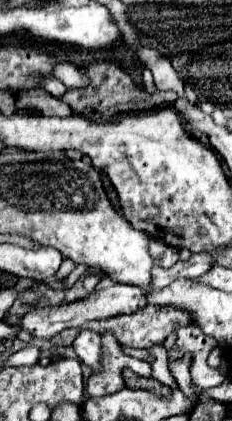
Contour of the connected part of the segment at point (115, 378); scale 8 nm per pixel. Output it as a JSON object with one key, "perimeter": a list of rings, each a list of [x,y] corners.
{"perimeter":[[[103,332],[103,334],[101,334],[101,346],[103,346],[103,360],[101,360],[101,366],[99,366],[99,370],[97,370],[97,372],[91,372],[91,376],[89,376],[89,378],[87,378],[87,382],[85,382],[87,398],[103,398],[103,396],[111,396],[111,394],[119,392],[119,390],[123,390],[123,388],[125,388],[125,382],[123,382],[121,372],[123,372],[124,368],[131,369],[139,376],[147,378],[152,377],[150,364],[147,364],[147,362],[142,360],[137,360],[137,358],[131,358],[131,356],[127,356],[127,354],[123,354],[123,352],[121,352],[121,344],[115,340],[115,336],[113,336],[111,332]]]}

